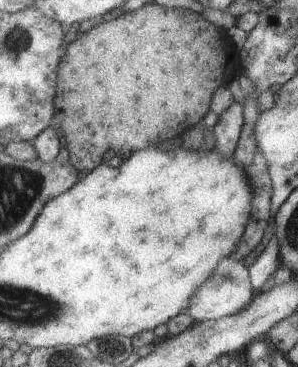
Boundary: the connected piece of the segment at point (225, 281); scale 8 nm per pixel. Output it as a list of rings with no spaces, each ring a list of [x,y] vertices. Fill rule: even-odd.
[[[234,256],[225,257],[213,273],[213,276],[204,285],[201,285],[200,289],[197,289],[197,294],[190,302],[187,312],[197,323],[219,320],[242,313],[245,309],[248,309],[253,304],[257,294],[250,267]]]

